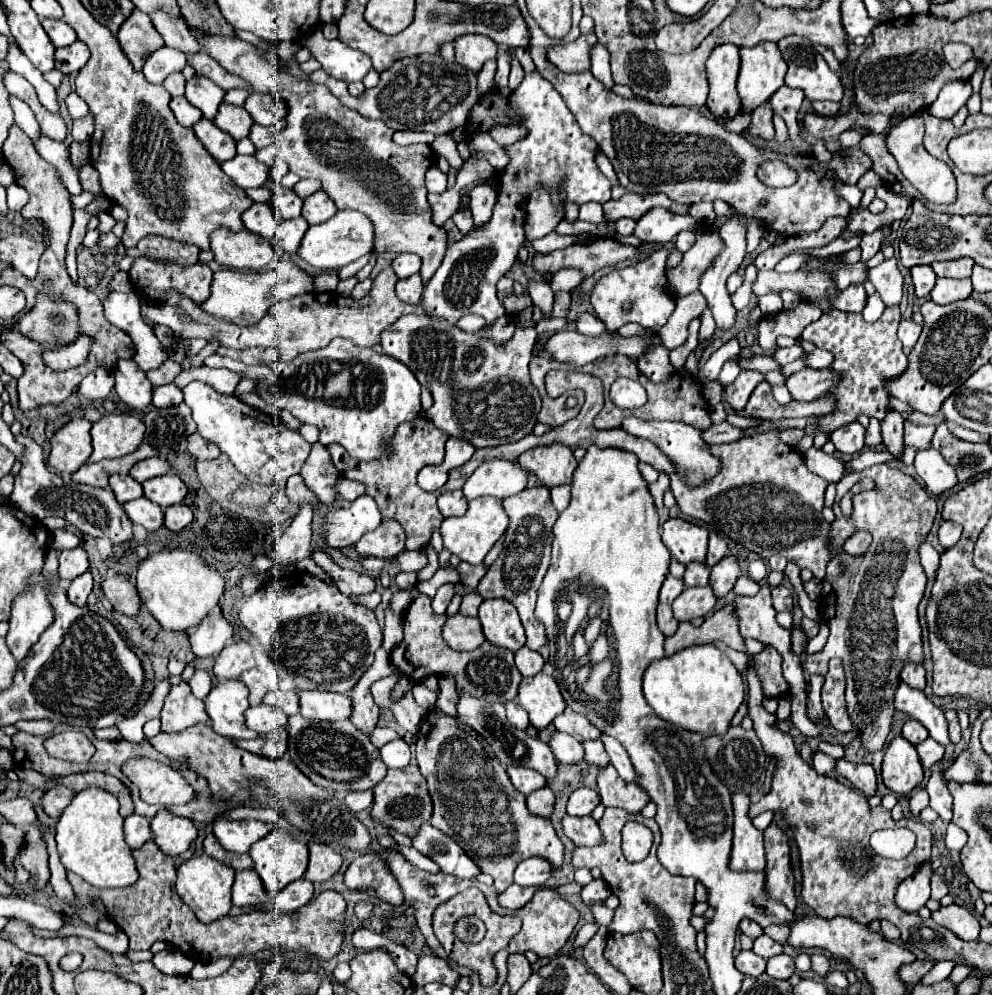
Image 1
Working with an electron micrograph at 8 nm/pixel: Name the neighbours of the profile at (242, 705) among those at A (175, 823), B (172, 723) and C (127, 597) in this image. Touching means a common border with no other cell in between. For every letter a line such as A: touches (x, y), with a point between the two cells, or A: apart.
A: apart
B: touches (205, 709)
C: apart

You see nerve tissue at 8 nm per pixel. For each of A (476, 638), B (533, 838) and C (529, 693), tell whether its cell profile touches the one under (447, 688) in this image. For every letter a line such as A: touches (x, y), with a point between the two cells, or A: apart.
A: apart
B: touches (445, 713)
C: apart

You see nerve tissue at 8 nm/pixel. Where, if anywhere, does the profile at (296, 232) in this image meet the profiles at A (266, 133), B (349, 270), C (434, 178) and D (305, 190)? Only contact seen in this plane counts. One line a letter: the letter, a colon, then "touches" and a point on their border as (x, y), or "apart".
A: apart
B: apart
C: apart
D: apart

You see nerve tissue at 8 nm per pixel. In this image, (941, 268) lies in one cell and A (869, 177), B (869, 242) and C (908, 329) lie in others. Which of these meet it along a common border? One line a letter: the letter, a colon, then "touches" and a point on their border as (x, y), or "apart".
A: apart
B: apart
C: apart

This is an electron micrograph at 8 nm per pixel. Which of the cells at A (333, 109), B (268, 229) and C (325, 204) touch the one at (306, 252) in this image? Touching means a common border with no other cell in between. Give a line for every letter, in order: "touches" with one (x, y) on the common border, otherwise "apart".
A: touches (369, 219)
B: apart
C: touches (325, 221)

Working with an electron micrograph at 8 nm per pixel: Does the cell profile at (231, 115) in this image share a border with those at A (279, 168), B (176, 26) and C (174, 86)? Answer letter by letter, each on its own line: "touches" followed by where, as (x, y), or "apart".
A: apart
B: apart
C: apart

